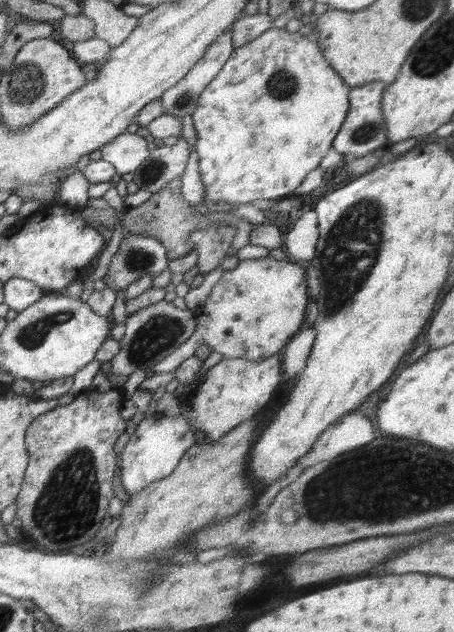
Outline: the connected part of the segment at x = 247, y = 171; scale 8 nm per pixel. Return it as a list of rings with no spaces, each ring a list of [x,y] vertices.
[[[270,27],[257,39],[233,51],[227,63],[220,69],[216,79],[204,89],[204,93],[200,96],[200,103],[198,103],[196,111],[192,113],[193,127],[196,131],[196,141],[193,149],[199,157],[198,166],[201,179],[206,187],[206,199],[240,205],[258,199],[282,198],[288,196],[287,193],[295,191],[301,185],[305,176],[319,167],[323,157],[331,151],[333,140],[341,129],[347,117],[347,109],[349,109],[349,85],[345,85],[343,79],[331,69],[329,61],[323,57],[324,53],[321,53],[321,50],[317,47],[317,43],[311,43],[307,36],[303,37],[303,35],[299,35],[299,32],[289,32],[285,28]]]

